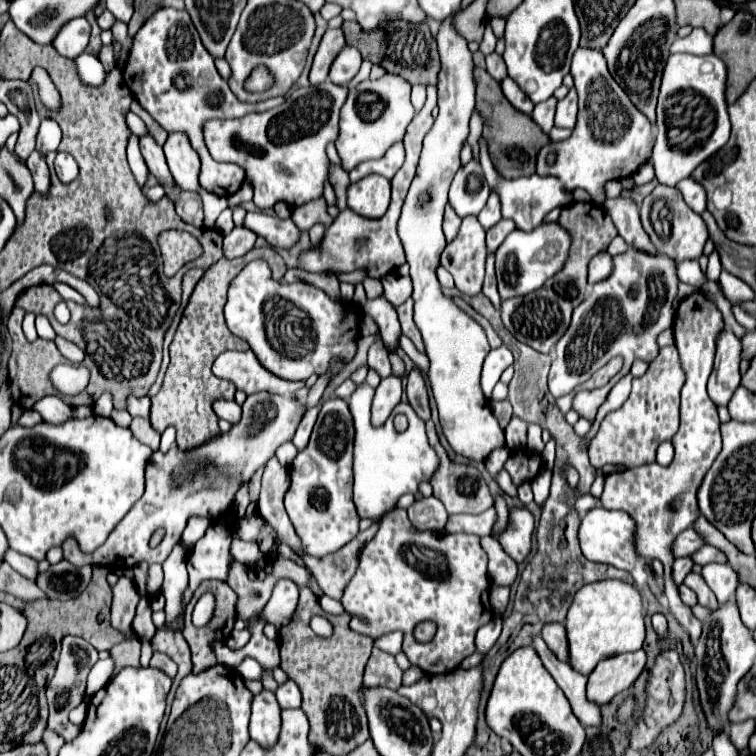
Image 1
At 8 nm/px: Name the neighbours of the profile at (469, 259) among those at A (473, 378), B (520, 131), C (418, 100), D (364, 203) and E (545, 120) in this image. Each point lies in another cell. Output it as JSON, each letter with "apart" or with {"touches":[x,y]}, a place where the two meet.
{"A":{"touches":[441,253]},"B":"apart","C":"apart","D":"apart","E":"apart"}

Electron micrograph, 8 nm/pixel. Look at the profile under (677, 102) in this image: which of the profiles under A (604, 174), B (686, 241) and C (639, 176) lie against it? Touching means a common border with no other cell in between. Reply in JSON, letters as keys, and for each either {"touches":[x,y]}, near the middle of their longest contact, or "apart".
{"A":{"touches":[653,144]},"B":{"touches":[664,184]},"C":{"touches":[654,169]}}

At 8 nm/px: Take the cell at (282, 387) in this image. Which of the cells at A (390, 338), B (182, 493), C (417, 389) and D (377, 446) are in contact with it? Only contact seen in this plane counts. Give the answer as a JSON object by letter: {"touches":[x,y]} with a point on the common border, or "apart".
{"A":"apart","B":{"touches":[270,393]},"C":"apart","D":"apart"}

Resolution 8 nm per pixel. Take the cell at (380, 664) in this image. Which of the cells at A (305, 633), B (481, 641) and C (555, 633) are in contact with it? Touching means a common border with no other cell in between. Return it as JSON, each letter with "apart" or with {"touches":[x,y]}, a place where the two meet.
{"A":{"touches":[365,667]},"B":"apart","C":"apart"}

